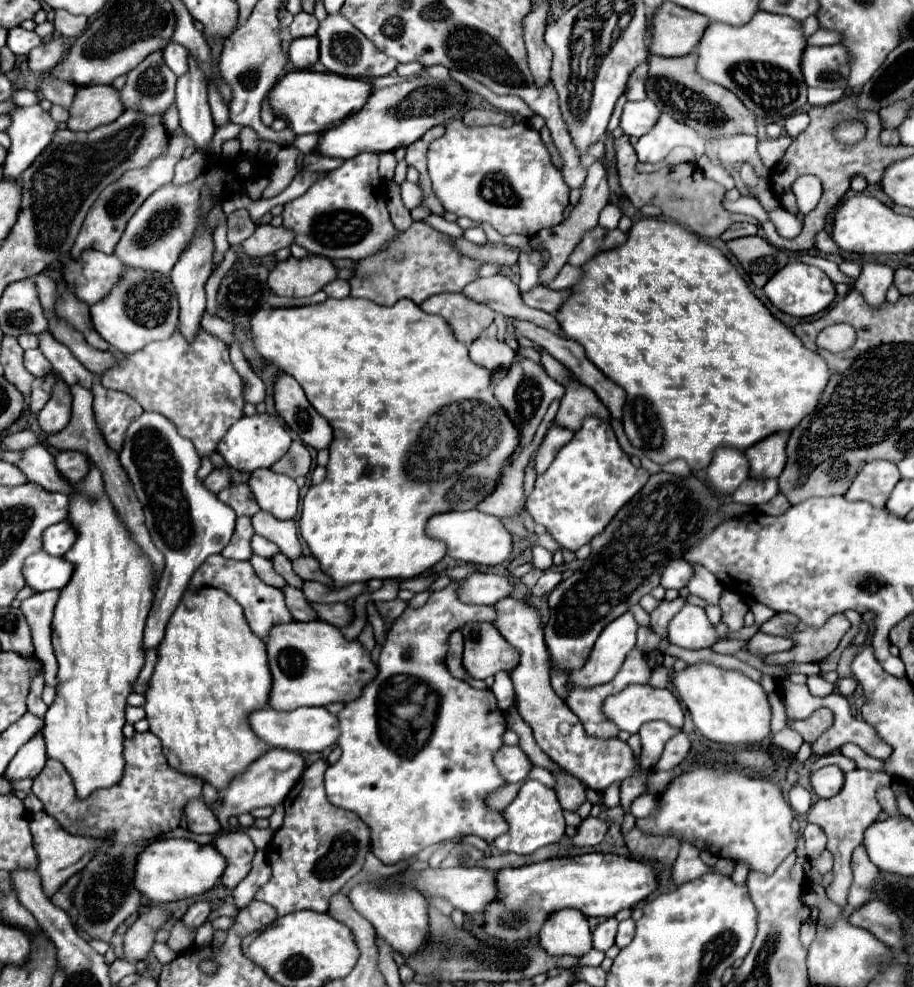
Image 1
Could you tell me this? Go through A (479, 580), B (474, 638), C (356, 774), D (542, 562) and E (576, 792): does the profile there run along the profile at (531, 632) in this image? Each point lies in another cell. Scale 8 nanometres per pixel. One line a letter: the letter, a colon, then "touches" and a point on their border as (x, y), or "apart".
A: touches (501, 599)
B: touches (507, 642)
C: touches (495, 612)
D: apart
E: touches (574, 777)

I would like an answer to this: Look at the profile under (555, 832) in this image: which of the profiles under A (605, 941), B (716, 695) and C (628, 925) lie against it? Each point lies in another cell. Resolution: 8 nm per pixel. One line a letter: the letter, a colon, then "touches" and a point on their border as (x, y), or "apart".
A: apart
B: apart
C: apart

